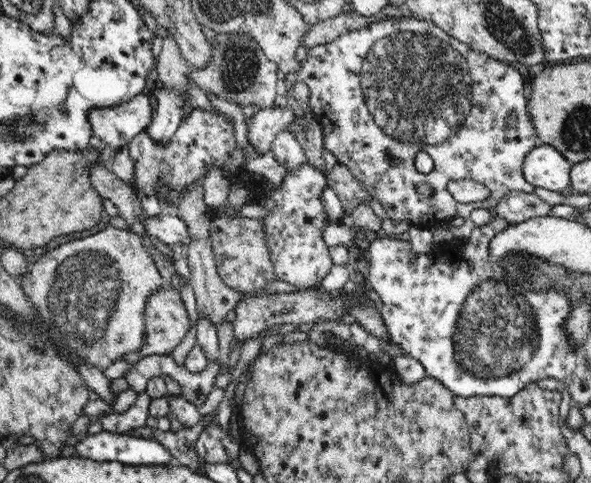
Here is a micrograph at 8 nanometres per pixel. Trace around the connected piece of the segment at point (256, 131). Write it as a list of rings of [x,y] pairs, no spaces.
[[[271,105],[257,109],[255,115],[247,119],[247,135],[251,149],[255,149],[261,156],[270,153],[277,133],[289,127],[295,119],[294,111],[288,106],[277,108]]]

